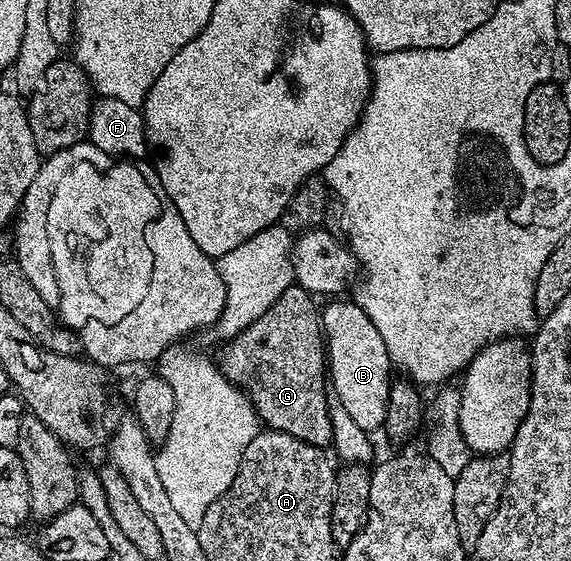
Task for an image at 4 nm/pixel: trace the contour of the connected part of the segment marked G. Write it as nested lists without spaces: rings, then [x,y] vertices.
[[[297,285],[283,286],[280,297],[276,297],[274,304],[264,313],[260,313],[260,317],[256,317],[256,321],[252,321],[252,325],[248,325],[248,329],[244,329],[238,335],[229,336],[229,338],[223,342],[226,344],[223,345],[222,352],[219,353],[218,359],[216,355],[216,367],[217,370],[218,367],[222,370],[222,375],[228,382],[235,383],[238,387],[243,387],[243,389],[250,394],[250,399],[248,399],[249,406],[253,407],[254,411],[258,414],[259,420],[261,420],[269,430],[288,433],[292,437],[296,437],[313,447],[326,449],[334,442],[334,438],[332,437],[332,417],[330,416],[331,396],[328,394],[328,356],[322,333],[320,307],[319,304],[316,305],[314,302],[316,302],[315,296],[305,291],[304,288]]]

